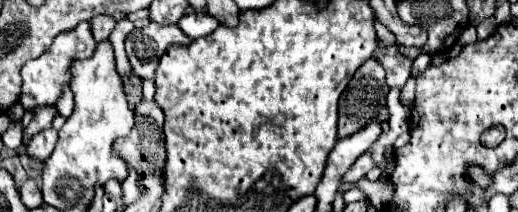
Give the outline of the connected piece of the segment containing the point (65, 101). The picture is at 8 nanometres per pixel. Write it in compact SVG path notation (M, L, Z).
M64 86L64 94L56 102L56 108L58 108L58 114L62 114L64 118L70 116L70 112L72 112L72 92L68 90L68 86Z

